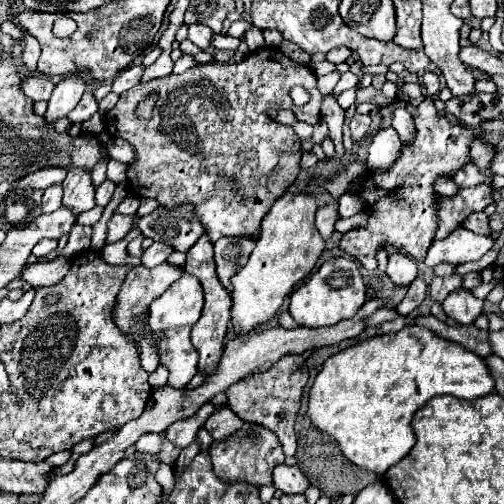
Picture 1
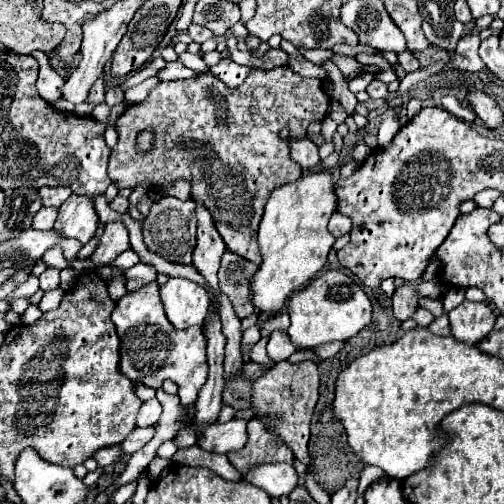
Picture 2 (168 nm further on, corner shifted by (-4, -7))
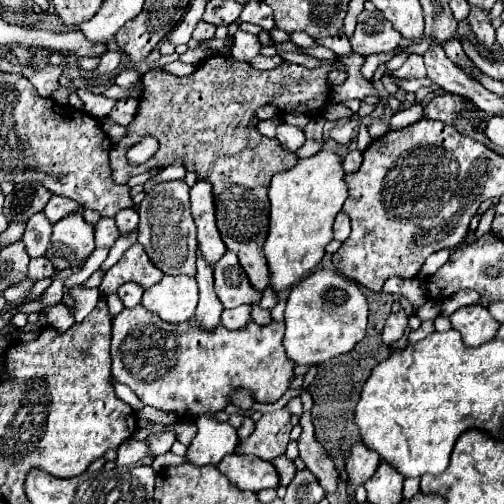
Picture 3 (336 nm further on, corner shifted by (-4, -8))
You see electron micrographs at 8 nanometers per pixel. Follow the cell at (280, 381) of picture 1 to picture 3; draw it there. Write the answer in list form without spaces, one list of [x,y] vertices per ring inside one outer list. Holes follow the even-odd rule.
[[[304,412],[304,416],[300,418],[300,424],[302,424],[302,436],[298,438],[300,458],[304,460],[306,468],[316,474],[326,494],[338,494],[338,470],[330,460],[326,448],[314,438],[314,426],[310,422],[308,412]]]

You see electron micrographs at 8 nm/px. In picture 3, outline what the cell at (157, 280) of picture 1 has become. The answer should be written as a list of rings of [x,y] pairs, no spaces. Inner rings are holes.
[[[144,306],[124,308],[112,320],[112,376],[130,386],[132,392],[146,404],[162,412],[176,412],[178,416],[212,416],[216,412],[226,410],[230,404],[230,394],[236,390],[250,390],[254,402],[272,404],[280,400],[280,396],[290,388],[294,380],[294,364],[288,360],[282,348],[284,324],[272,322],[266,326],[258,326],[248,322],[242,330],[228,330],[218,324],[214,330],[204,330],[195,316],[187,323],[178,326],[160,320],[154,312],[148,312]],[[196,328],[196,330],[194,330]],[[184,330],[189,330],[189,335],[184,338],[178,336]],[[189,336],[189,338],[188,338]]]

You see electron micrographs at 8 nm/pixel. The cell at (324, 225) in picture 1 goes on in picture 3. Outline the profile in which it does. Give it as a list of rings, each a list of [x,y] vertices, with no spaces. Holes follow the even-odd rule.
[[[340,212],[334,222],[334,238],[344,242],[348,236],[350,236],[350,218],[348,218],[348,214]]]

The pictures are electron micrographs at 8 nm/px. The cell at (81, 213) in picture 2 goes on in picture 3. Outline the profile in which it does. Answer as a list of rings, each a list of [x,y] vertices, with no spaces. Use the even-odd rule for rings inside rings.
[[[76,212],[54,224],[46,258],[56,270],[76,268],[88,260],[94,248],[94,228],[84,222],[82,212]]]

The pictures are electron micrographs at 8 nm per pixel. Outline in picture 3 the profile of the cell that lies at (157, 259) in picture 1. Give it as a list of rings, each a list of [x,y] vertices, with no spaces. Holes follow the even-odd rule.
[[[128,282],[128,284],[122,284],[122,286],[120,286],[118,296],[120,296],[120,300],[124,302],[126,308],[134,308],[134,306],[140,304],[140,300],[142,300],[142,292],[144,292],[144,290],[142,290],[138,284]]]

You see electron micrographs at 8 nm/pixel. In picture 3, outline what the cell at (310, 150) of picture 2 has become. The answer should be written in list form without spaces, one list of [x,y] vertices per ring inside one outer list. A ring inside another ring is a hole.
[[[280,124],[278,130],[276,130],[276,140],[282,144],[284,150],[296,152],[304,144],[304,132],[298,126]]]

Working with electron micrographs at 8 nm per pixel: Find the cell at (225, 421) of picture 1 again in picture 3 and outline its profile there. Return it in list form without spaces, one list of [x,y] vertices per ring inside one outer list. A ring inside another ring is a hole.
[[[200,416],[196,420],[196,426],[198,426],[198,434],[186,452],[186,460],[190,464],[194,466],[214,464],[216,466],[224,456],[234,452],[238,444],[234,426],[218,422],[208,416]]]

